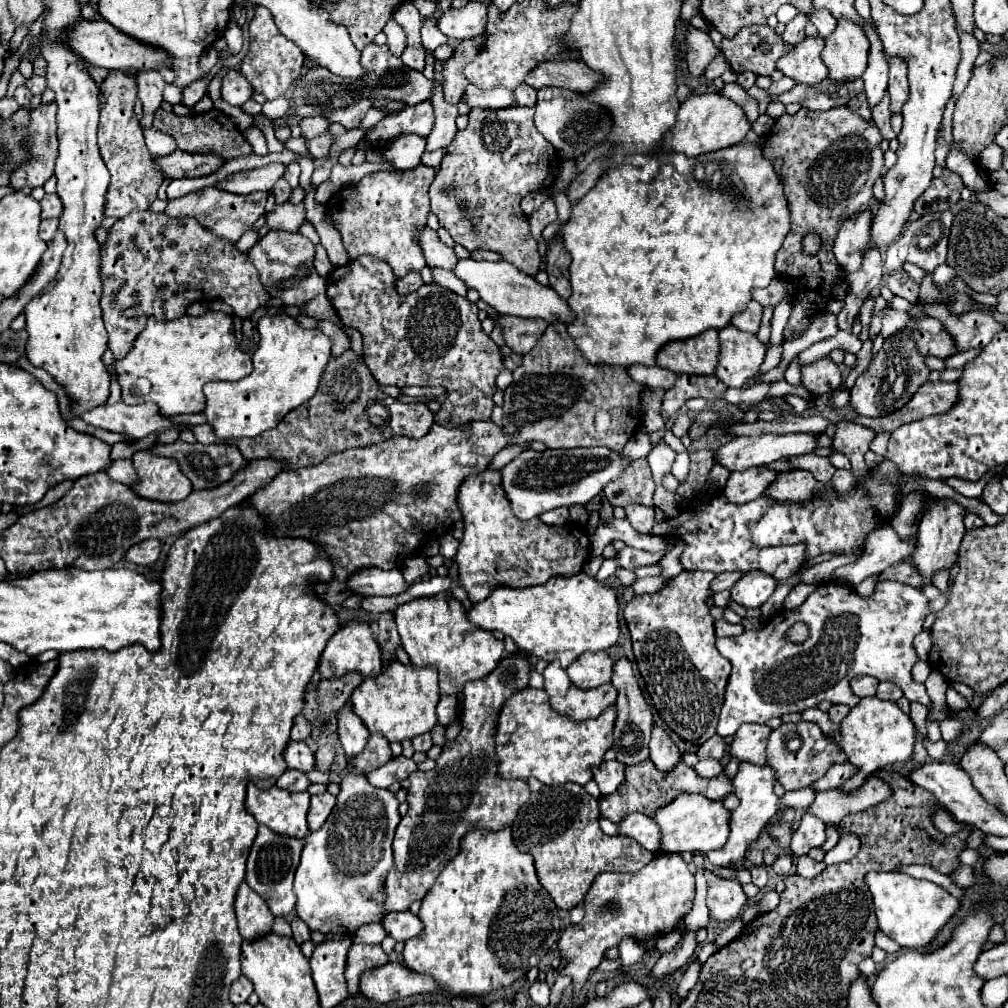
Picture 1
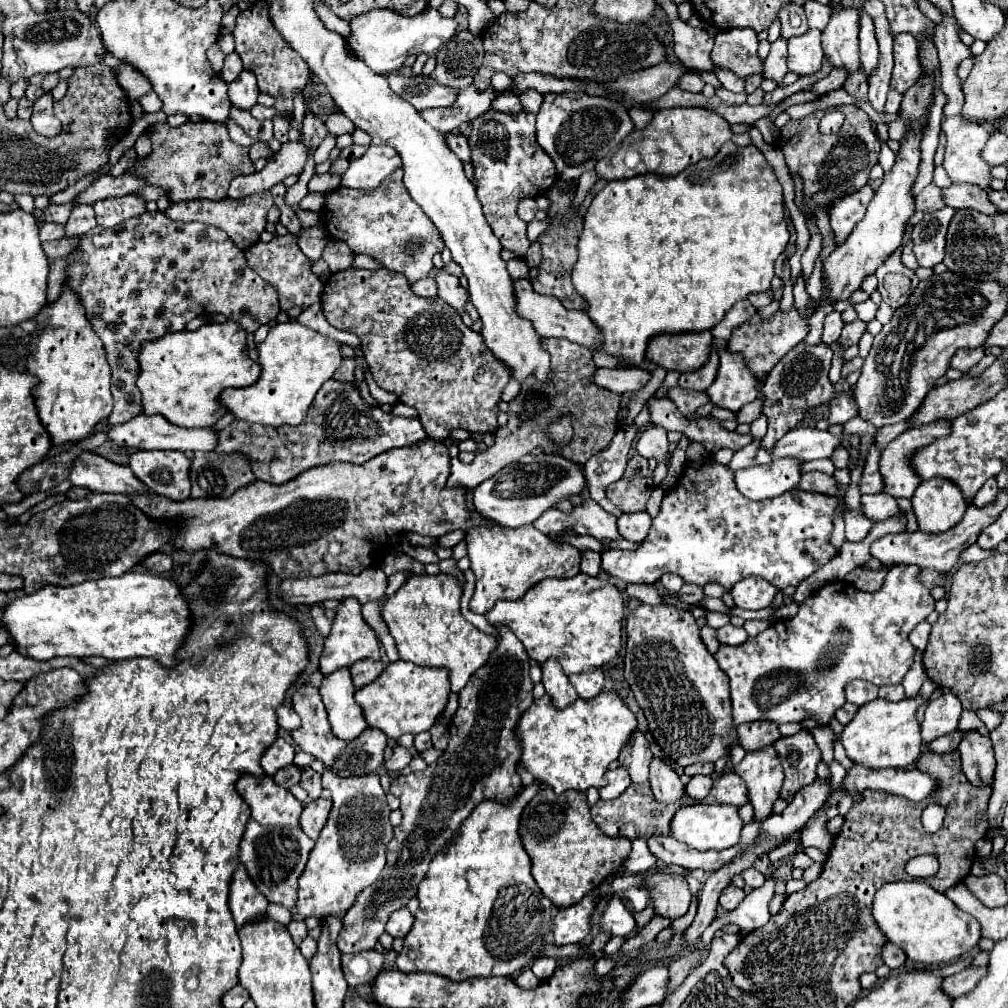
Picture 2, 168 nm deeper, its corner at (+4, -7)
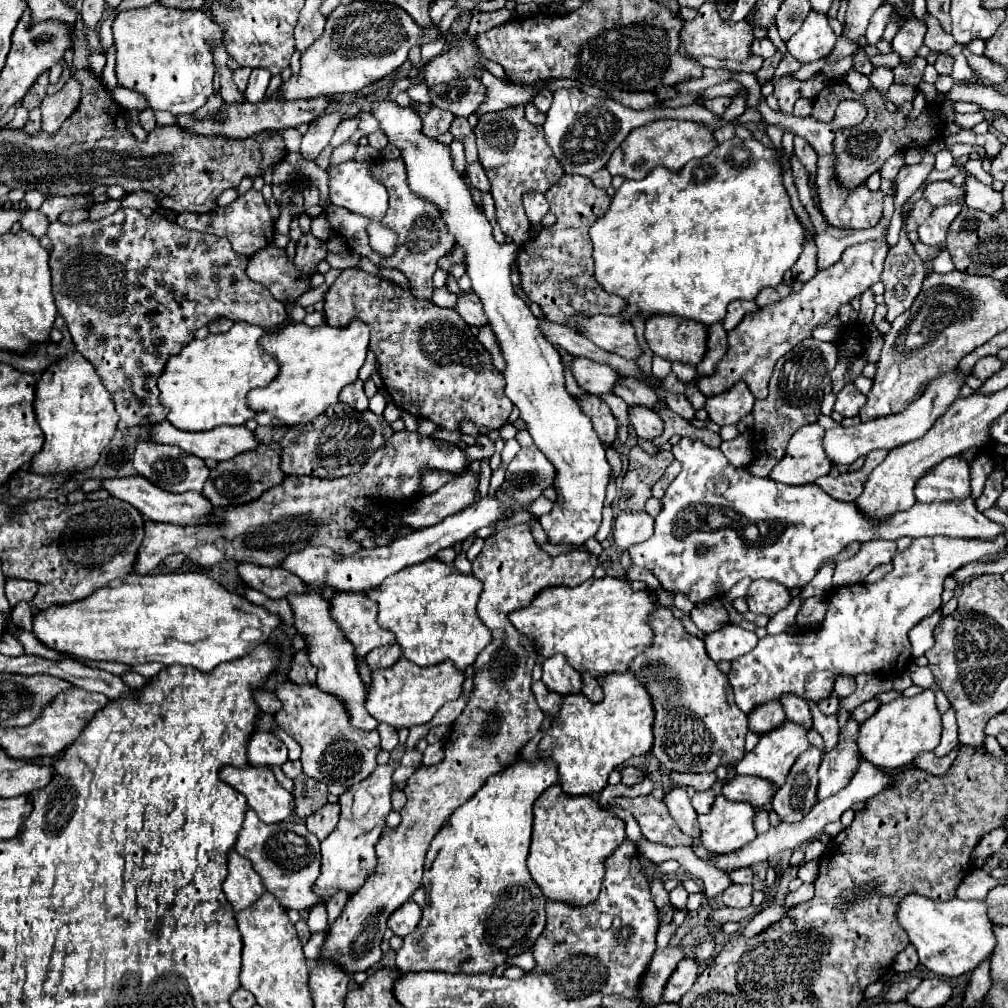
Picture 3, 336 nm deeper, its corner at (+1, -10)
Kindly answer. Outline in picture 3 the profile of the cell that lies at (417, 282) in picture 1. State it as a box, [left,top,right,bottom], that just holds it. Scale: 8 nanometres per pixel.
[431,286,457,308]

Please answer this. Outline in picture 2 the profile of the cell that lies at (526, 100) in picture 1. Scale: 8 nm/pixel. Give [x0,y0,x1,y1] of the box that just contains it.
[518,89,544,113]

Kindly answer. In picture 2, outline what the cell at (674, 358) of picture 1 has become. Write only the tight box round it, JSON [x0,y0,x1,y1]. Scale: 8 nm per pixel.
[646,333,712,371]

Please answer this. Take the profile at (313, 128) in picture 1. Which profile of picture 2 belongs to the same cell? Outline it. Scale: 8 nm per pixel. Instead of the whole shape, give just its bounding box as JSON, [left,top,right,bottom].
[324,115,354,135]

